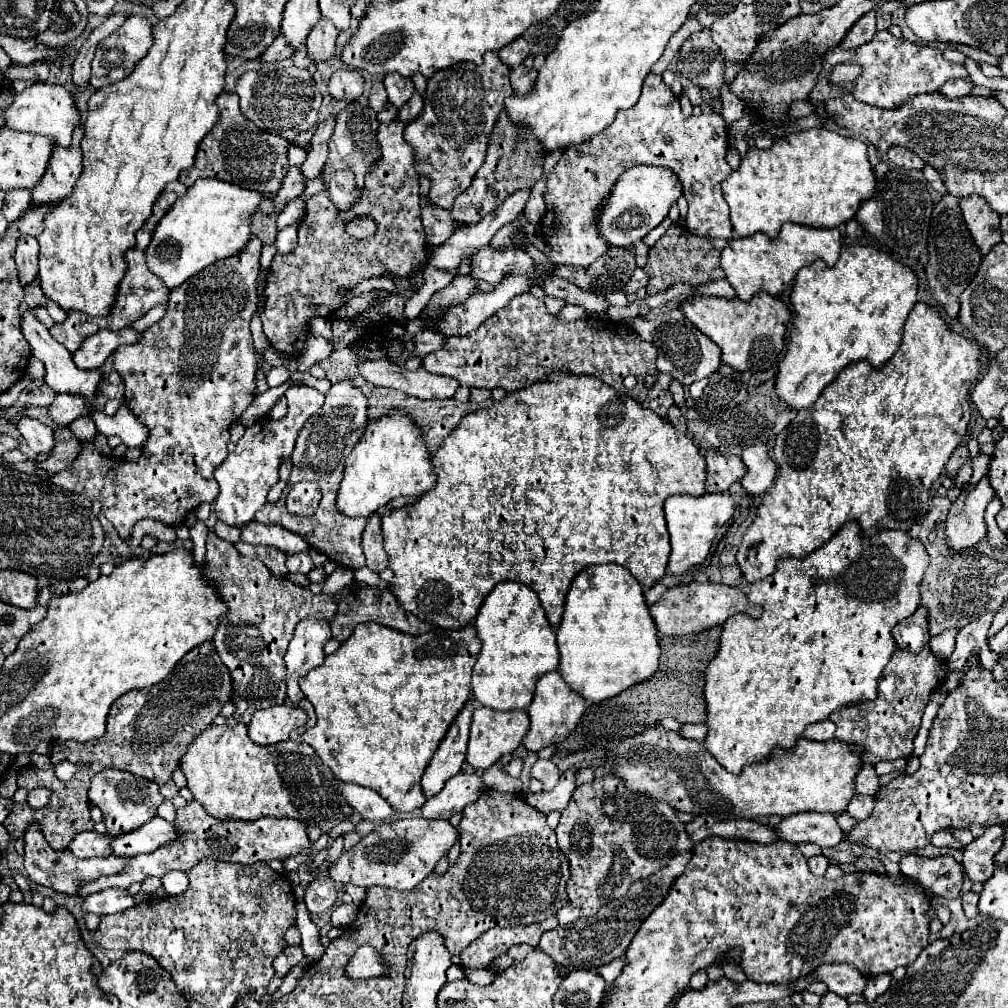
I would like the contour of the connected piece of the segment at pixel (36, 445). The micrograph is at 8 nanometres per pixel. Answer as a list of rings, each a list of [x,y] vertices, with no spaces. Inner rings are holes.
[[[20,417],[16,423],[16,429],[22,433],[28,447],[34,453],[48,453],[54,445],[54,431],[50,427],[46,427],[44,423],[40,423],[38,419]]]

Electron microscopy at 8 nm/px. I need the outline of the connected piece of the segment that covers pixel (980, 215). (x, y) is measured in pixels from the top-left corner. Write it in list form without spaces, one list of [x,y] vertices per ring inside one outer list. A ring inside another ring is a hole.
[[[980,197],[960,199],[960,209],[962,209],[962,217],[966,221],[966,227],[968,227],[970,235],[974,237],[976,247],[980,249],[982,255],[986,255],[996,243],[1002,241],[1002,233],[998,229],[1000,215],[992,213],[988,203]]]

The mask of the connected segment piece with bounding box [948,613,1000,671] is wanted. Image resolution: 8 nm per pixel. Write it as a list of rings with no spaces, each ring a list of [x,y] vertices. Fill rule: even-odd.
[[[994,613],[984,615],[958,631],[956,649],[948,659],[950,669],[960,671],[966,665],[968,657],[972,657],[972,655],[976,655],[986,669],[992,669],[996,665],[996,661],[1000,657],[988,649],[988,627],[992,623],[992,617],[994,617]]]

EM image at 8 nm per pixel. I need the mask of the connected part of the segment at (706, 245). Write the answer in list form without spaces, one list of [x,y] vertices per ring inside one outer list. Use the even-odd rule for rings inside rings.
[[[680,221],[672,223],[670,229],[658,239],[658,243],[648,251],[648,263],[644,271],[650,275],[650,283],[646,287],[650,295],[662,293],[678,281],[696,287],[696,285],[724,277],[724,271],[720,267],[720,249],[716,249],[708,237],[690,233],[686,225]]]

